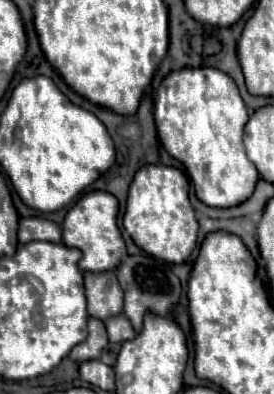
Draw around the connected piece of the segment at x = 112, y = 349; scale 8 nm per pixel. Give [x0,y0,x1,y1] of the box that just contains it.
[101,343,121,367]

